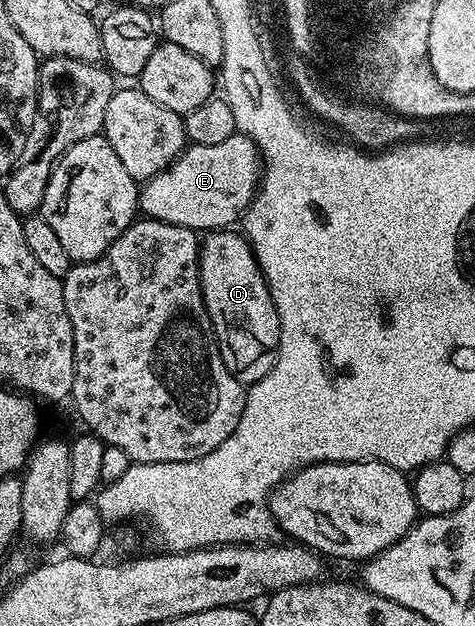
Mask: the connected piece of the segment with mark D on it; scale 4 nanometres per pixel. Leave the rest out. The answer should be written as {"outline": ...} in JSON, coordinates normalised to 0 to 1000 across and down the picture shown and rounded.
{"outline":[[[463,366],[442,371],[425,383],[419,398],[419,454],[444,524],[453,529],[455,545],[461,546],[461,562],[482,596],[491,596],[501,612],[539,612],[566,596],[566,589],[575,589],[579,573],[587,567],[587,508],[533,398],[501,367]]]}

